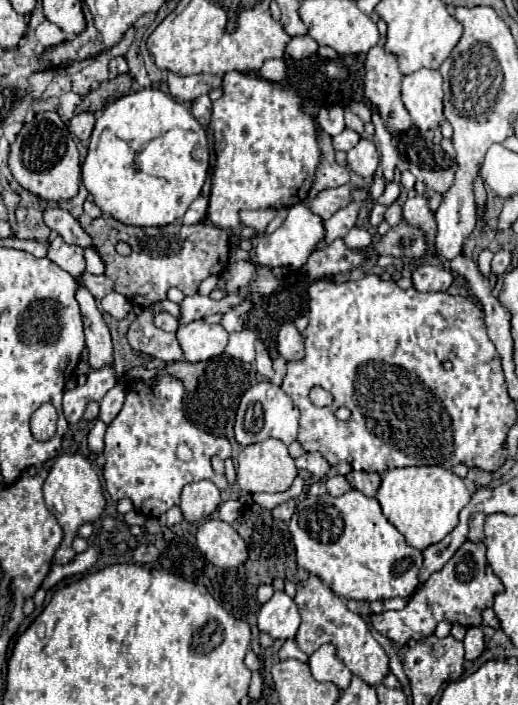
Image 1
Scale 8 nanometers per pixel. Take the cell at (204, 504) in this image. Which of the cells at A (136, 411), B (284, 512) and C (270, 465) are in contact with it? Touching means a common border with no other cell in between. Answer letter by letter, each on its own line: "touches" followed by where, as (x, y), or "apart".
A: touches (197, 481)
B: apart
C: apart

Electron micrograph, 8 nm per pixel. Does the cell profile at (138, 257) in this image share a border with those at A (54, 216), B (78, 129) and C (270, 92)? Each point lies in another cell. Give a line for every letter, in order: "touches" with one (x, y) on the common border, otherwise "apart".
A: touches (89, 235)
B: apart
C: touches (218, 226)

